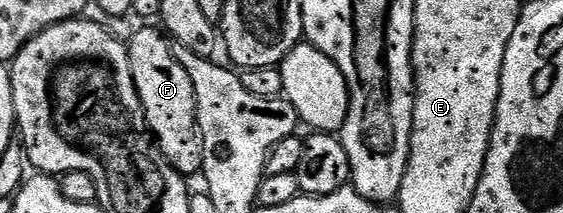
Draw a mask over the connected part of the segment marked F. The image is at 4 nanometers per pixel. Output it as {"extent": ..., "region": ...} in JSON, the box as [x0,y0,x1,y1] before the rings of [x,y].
{"extent":[128,26,202,176],"region":[[[139,26],[128,46],[136,93],[140,93],[154,142],[163,157],[182,176],[197,176],[202,170],[202,136],[198,133],[198,106],[192,89],[192,77],[188,77],[184,65],[176,61],[171,40],[157,26]]]}

